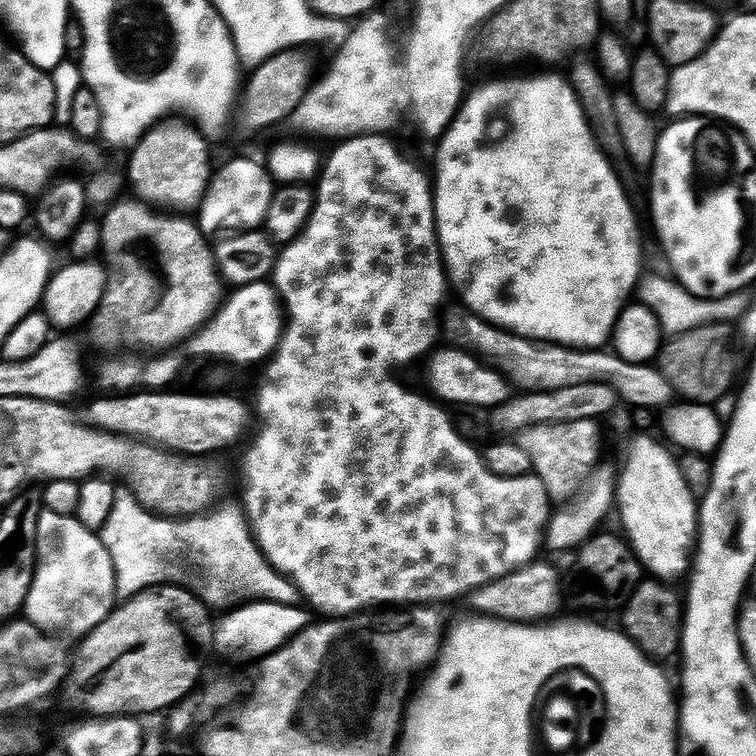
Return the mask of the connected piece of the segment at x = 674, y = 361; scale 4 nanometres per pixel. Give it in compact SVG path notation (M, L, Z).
M728 322L707 324L681 336L671 337L661 347L658 369L668 379L675 391L688 402L715 405L732 388L740 372L740 352L736 349L737 333Z

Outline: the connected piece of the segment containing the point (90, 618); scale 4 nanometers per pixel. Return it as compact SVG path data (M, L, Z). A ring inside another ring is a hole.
M41 511L36 539L36 577L23 611L40 630L65 628L87 634L112 612L118 603L114 562L104 541L75 516Z

